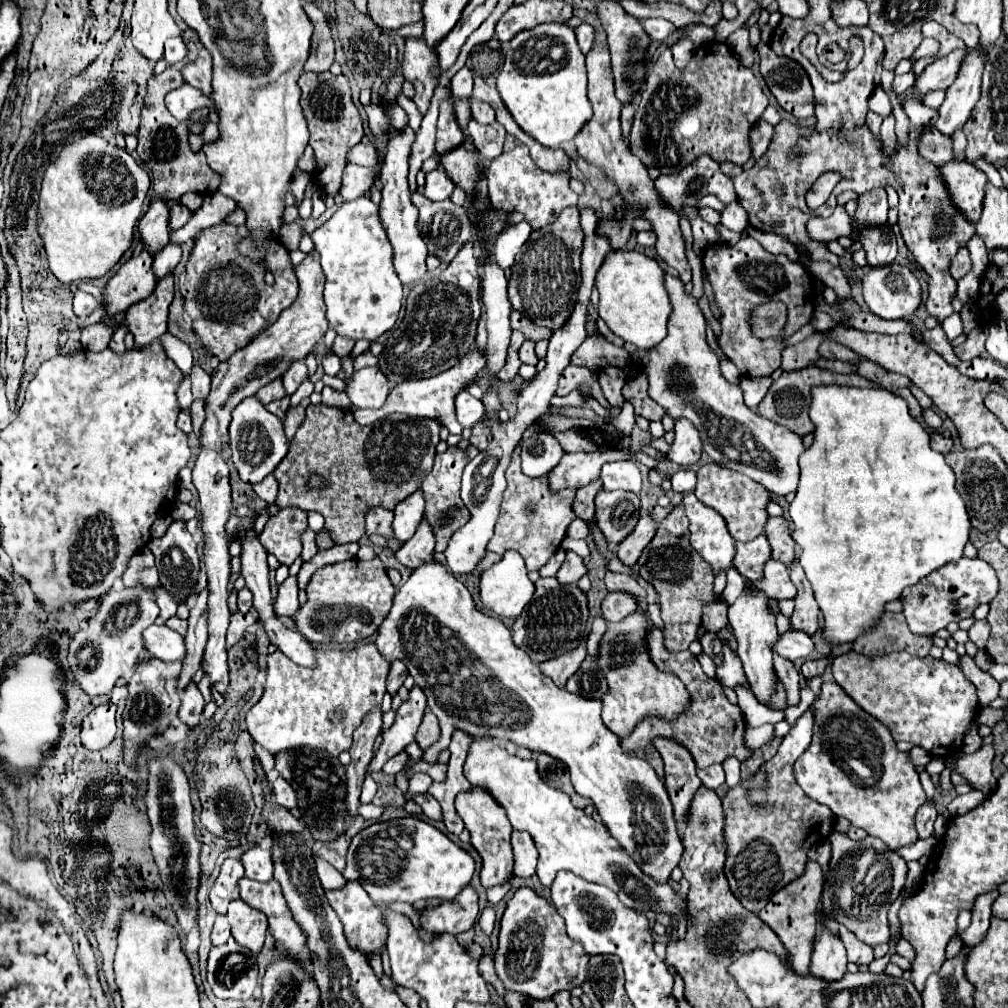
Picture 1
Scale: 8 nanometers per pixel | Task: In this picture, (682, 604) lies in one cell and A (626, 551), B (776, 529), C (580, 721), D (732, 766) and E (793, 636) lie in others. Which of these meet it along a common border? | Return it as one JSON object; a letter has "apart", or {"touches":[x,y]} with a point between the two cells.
{"A":{"touches":[647,544]},"B":"apart","C":"apart","D":"apart","E":"apart"}

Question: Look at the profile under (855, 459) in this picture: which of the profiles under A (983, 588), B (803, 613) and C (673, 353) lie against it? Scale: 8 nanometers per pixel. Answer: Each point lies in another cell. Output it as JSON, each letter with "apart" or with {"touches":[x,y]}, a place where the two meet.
{"A":{"touches":[928,574]},"B":{"touches":[809,582]},"C":{"touches":[800,470]}}

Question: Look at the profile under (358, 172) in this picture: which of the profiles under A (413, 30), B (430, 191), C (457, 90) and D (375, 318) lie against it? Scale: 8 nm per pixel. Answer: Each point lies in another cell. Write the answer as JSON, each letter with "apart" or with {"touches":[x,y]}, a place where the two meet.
{"A":"apart","B":"apart","C":"apart","D":{"touches":[354,198]}}

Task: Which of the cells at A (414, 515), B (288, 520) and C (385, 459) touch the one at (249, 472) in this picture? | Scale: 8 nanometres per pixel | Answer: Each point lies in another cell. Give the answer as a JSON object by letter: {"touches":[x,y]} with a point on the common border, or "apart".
{"A":"apart","B":"apart","C":{"touches":[283,457]}}

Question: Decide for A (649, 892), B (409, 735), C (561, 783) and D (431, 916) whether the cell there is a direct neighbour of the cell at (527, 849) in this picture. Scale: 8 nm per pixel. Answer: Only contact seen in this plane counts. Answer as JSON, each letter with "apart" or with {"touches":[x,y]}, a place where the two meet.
{"A":{"touches":[533,842]},"B":"apart","C":"apart","D":"apart"}

